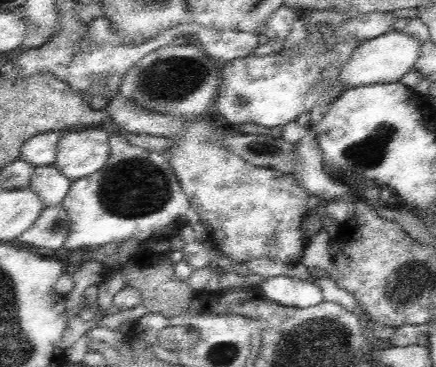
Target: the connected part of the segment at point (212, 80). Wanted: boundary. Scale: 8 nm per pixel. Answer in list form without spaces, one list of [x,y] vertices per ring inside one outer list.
[[[190,40],[184,45],[170,43],[148,53],[130,71],[125,73],[119,95],[160,113],[168,112],[181,115],[181,117],[190,114],[204,114],[212,111],[214,98],[220,85],[220,69],[220,64],[212,57],[209,57],[197,42]]]

